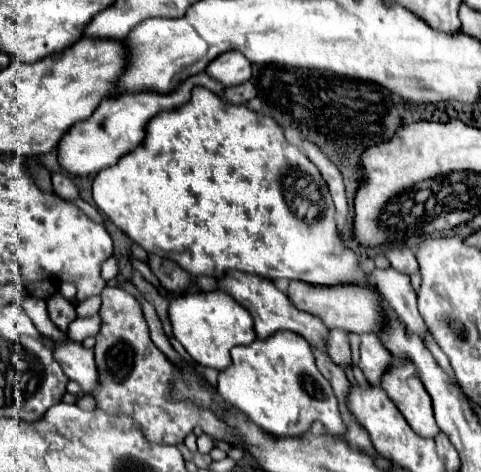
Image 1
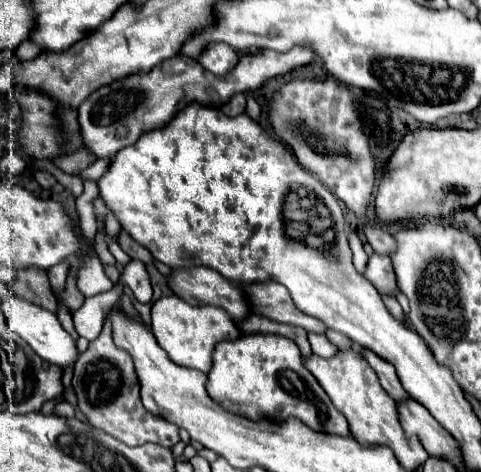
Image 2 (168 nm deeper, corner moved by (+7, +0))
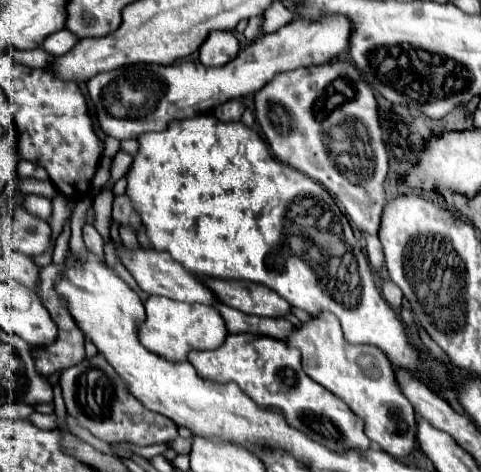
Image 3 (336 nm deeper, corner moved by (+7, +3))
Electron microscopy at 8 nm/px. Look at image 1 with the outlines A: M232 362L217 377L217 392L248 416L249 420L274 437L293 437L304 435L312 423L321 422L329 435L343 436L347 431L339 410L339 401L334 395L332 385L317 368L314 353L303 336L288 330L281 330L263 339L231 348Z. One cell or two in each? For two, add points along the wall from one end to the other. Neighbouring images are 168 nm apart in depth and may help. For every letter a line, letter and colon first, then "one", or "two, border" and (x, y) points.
A: one

